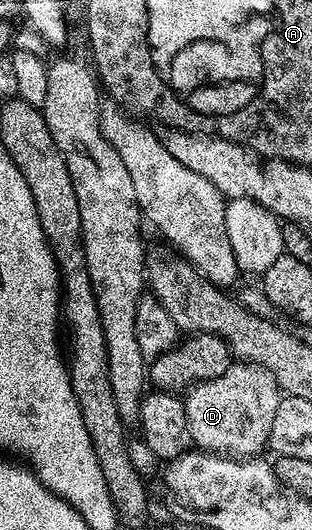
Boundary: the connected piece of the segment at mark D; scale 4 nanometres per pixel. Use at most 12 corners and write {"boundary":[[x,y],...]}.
{"boundary":[[233,361],[183,399],[201,451],[248,460],[282,397],[266,368]]}

